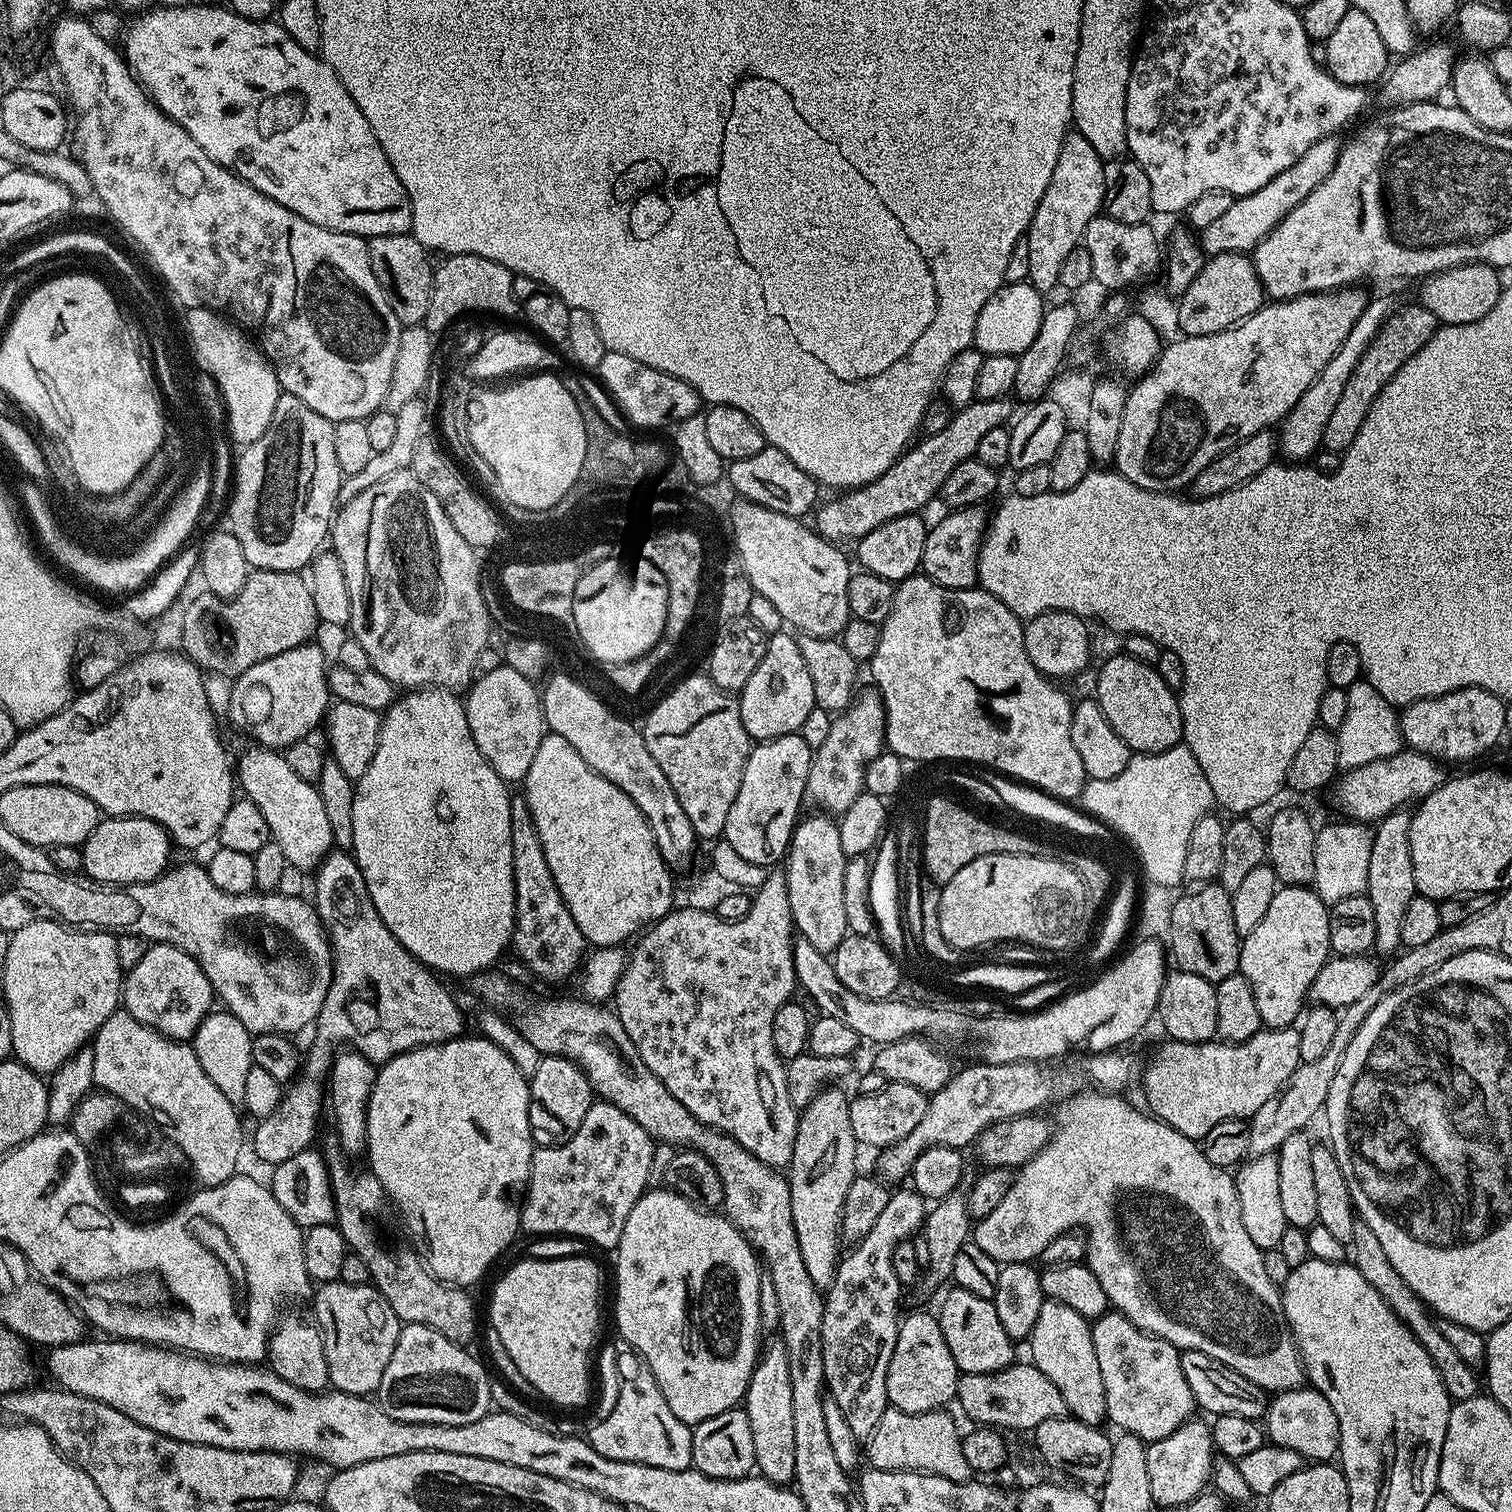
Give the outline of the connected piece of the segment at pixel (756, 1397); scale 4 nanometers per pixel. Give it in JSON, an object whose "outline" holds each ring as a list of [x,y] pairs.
{"outline":[[[775,1342],[768,1354],[759,1359],[752,1372],[752,1381],[748,1383],[746,1411],[750,1418],[750,1434],[754,1434],[754,1454],[759,1475],[771,1484],[788,1486],[796,1479],[794,1470],[794,1410],[790,1402],[790,1370],[783,1343]]]}

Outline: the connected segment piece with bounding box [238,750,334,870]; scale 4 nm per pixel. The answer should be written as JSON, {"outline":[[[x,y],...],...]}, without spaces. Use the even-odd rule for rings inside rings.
{"outline":[[[256,750],[260,752],[248,752],[244,756],[244,761],[241,762],[240,768],[238,764],[238,784],[244,787],[243,795],[249,800],[253,800],[258,806],[258,810],[262,810],[262,818],[266,818],[266,826],[270,826],[272,831],[271,843],[282,846],[282,854],[288,860],[289,864],[298,866],[305,870],[319,869],[324,861],[328,859],[329,853],[333,851],[334,845],[332,842],[332,835],[330,834],[330,821],[326,819],[326,806],[322,806],[322,798],[320,797],[320,789],[317,785],[307,784],[302,782],[302,778],[298,778],[298,774],[294,774],[294,770],[290,770],[290,762],[283,755],[276,752],[269,752],[266,750]]]}

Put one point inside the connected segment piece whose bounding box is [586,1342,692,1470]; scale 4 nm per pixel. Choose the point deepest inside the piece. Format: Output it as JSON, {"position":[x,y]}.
{"position":[641,1427]}

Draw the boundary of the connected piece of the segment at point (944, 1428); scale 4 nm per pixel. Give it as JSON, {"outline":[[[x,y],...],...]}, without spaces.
{"outline":[[[889,1406],[882,1414],[882,1422],[876,1428],[876,1433],[867,1441],[868,1464],[887,1472],[925,1472],[928,1476],[945,1476],[950,1482],[964,1483],[973,1479],[974,1470],[966,1462],[962,1428],[956,1425],[956,1420],[948,1410],[926,1412],[903,1412]]]}

